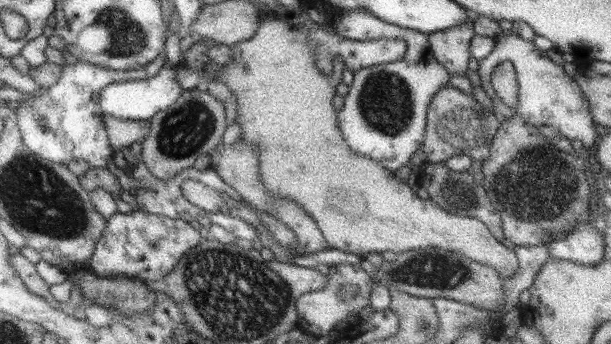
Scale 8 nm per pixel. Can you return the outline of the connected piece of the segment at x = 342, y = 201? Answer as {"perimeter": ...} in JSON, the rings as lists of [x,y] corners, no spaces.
{"perimeter":[[[262,19],[252,37],[232,44],[229,49],[232,58],[223,64],[222,70],[215,73],[216,81],[224,83],[236,101],[235,121],[240,125],[238,140],[256,147],[260,163],[258,175],[266,193],[270,197],[289,198],[300,205],[316,223],[328,248],[364,257],[372,252],[397,253],[440,247],[456,251],[470,261],[488,265],[496,269],[498,275],[504,279],[518,269],[515,253],[496,240],[480,220],[445,212],[430,198],[418,198],[406,181],[397,179],[394,173],[377,161],[352,153],[344,145],[338,133],[337,109],[332,107],[332,97],[336,93],[336,85],[341,82],[341,73],[345,66],[342,57],[336,55],[332,71],[322,73],[314,65],[308,37],[296,31],[288,21],[280,19]]]}

